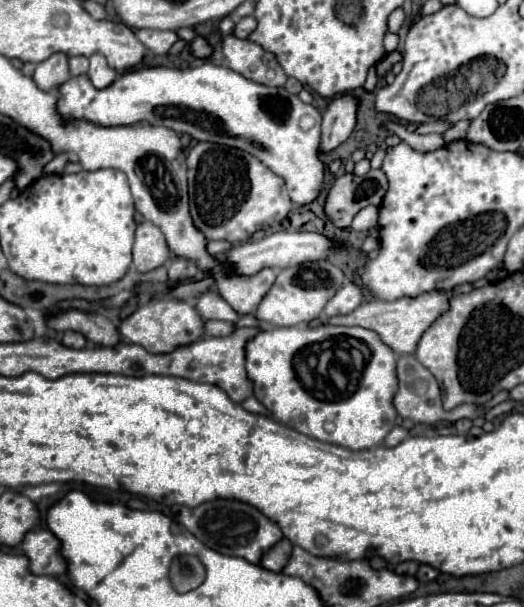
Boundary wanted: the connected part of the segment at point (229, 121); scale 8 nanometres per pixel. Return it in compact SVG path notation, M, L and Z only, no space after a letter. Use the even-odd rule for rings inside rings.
M203 63L191 69L135 69L119 75L113 85L101 91L89 83L87 75L79 75L61 87L57 111L63 119L89 119L105 127L147 121L177 133L189 133L197 141L225 143L249 151L273 173L283 177L289 199L299 207L313 203L323 189L325 163L319 159L321 113L283 87L255 83L225 65ZM305 115L315 119L315 125L307 131L299 125Z

